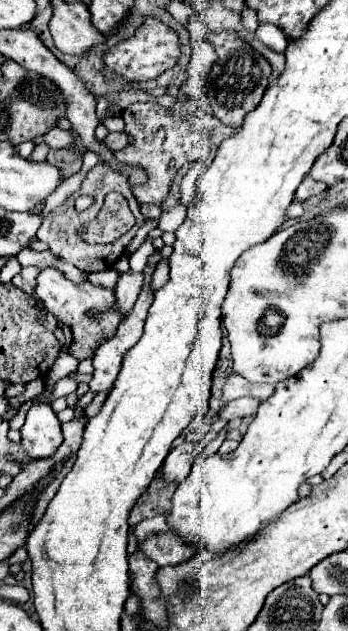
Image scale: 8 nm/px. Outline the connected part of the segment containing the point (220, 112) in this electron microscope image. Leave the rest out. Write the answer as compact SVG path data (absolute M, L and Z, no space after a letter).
M233 33L211 35L209 41L215 45L217 61L215 61L209 77L205 79L205 95L209 99L213 115L219 121L223 121L225 125L239 129L243 125L243 117L251 109L255 109L255 105L259 105L259 101L269 85L271 65Z

